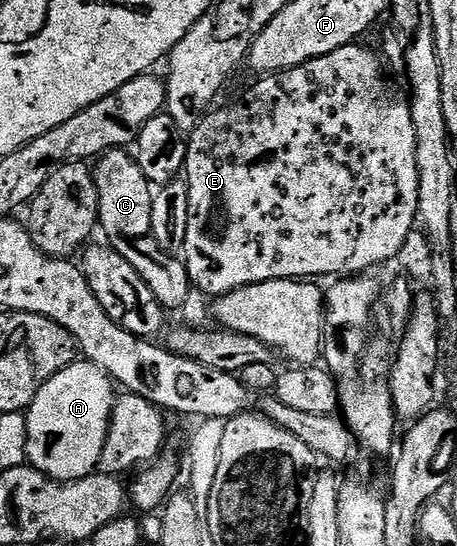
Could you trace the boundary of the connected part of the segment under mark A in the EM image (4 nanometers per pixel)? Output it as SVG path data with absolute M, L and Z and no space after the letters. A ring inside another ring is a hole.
M75 361L53 375L25 412L29 466L60 483L95 474L115 398L116 387L110 376L89 361Z

